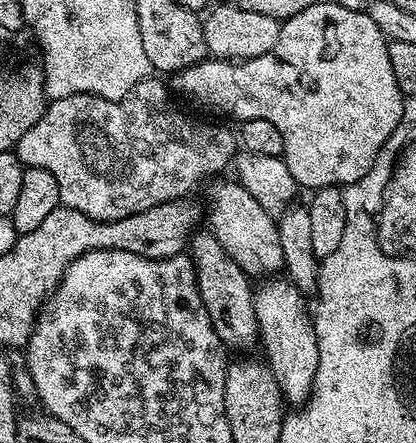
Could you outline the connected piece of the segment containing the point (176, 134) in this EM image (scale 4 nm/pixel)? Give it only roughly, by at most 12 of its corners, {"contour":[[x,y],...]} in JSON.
{"contour":[[154,75],[50,101],[19,161],[124,219],[227,168],[233,128]]}

